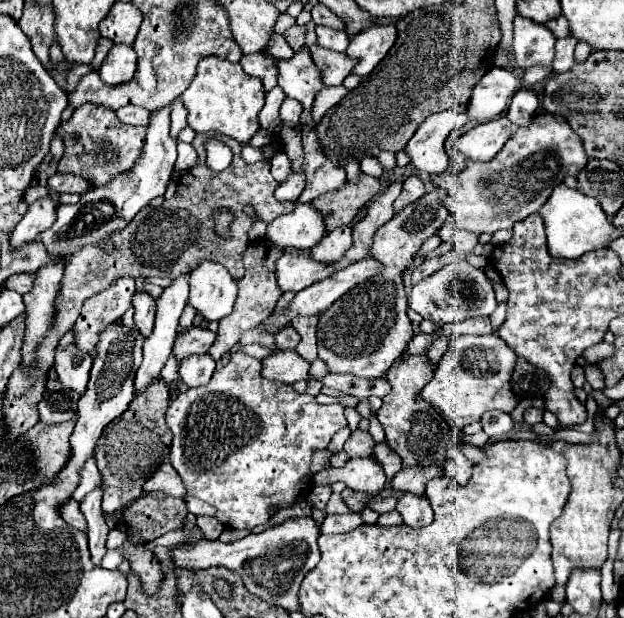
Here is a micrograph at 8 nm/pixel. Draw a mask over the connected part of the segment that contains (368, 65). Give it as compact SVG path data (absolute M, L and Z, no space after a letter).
M378 24L370 26L370 30L362 30L362 34L350 36L350 46L346 54L350 58L358 58L354 66L354 74L366 76L374 66L388 54L390 46L396 42L396 26L394 24Z

